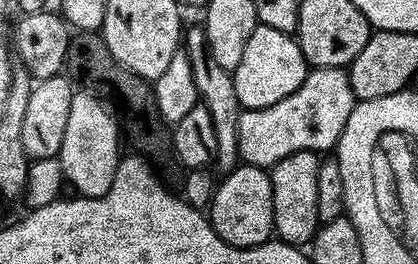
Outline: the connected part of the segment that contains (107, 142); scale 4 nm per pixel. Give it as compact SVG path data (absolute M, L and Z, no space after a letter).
M75 90L69 103L58 160L65 178L85 197L101 197L113 182L119 165L118 129L111 115L88 91Z

